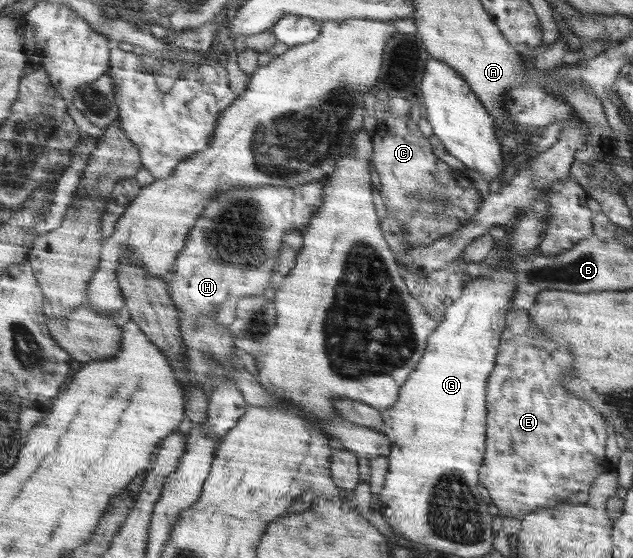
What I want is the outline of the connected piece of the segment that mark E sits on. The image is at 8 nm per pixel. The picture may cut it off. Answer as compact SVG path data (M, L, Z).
M511 309L507 313L505 330L501 335L495 368L493 374L489 376L486 386L486 450L481 469L479 469L479 481L489 492L492 503L498 507L501 517L523 518L528 513L535 512L538 508L562 506L564 503L575 502L575 498L579 497L579 493L587 493L599 477L615 469L611 457L607 457L607 441L611 441L613 435L611 425L607 421L603 421L603 415L593 411L589 403L583 403L577 397L567 395L567 391L559 385L559 381L565 377L565 373L569 373L569 369L573 365L573 359L567 353L567 347L563 345L563 341L559 341L559 337L545 337L545 333L531 321L527 311L529 309Z

